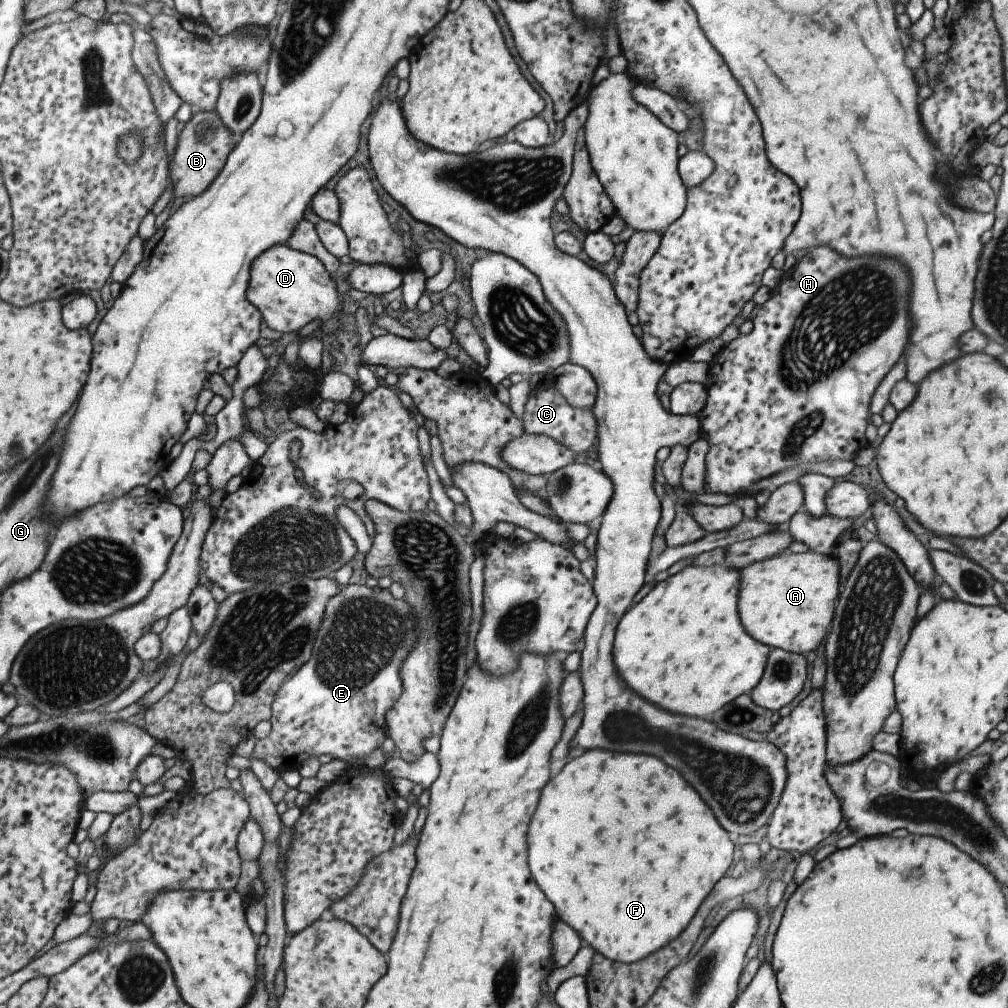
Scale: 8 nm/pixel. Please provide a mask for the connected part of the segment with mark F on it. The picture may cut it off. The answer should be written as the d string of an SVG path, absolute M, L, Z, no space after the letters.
M589 750L581 756L569 760L559 774L555 774L541 790L539 804L531 816L527 826L527 862L531 876L535 878L537 886L543 890L545 898L549 900L549 878L551 878L551 904L555 906L555 916L571 927L583 938L583 944L589 945L594 952L601 953L609 960L629 964L645 958L653 950L661 948L669 940L673 940L693 918L695 910L709 894L711 886L725 874L733 860L733 843L729 842L727 832L717 824L711 810L699 798L699 794L679 776L677 770L669 768L655 756L647 754L625 754L625 752L611 752L611 750Z

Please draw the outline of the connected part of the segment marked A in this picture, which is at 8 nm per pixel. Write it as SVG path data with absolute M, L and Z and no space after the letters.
M789 550L765 560L751 563L738 570L740 583L738 592L738 615L747 634L771 649L799 653L813 652L823 643L830 630L830 622L835 602L840 590L840 570L838 562L829 554L813 551L793 554Z

